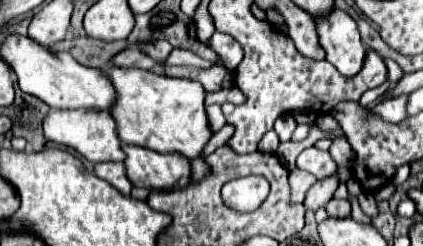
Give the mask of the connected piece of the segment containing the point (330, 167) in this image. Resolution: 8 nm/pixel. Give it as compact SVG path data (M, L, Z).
M310 146L299 154L296 167L314 174L318 180L330 178L336 172L336 162L330 158L330 154L318 150L316 146Z

